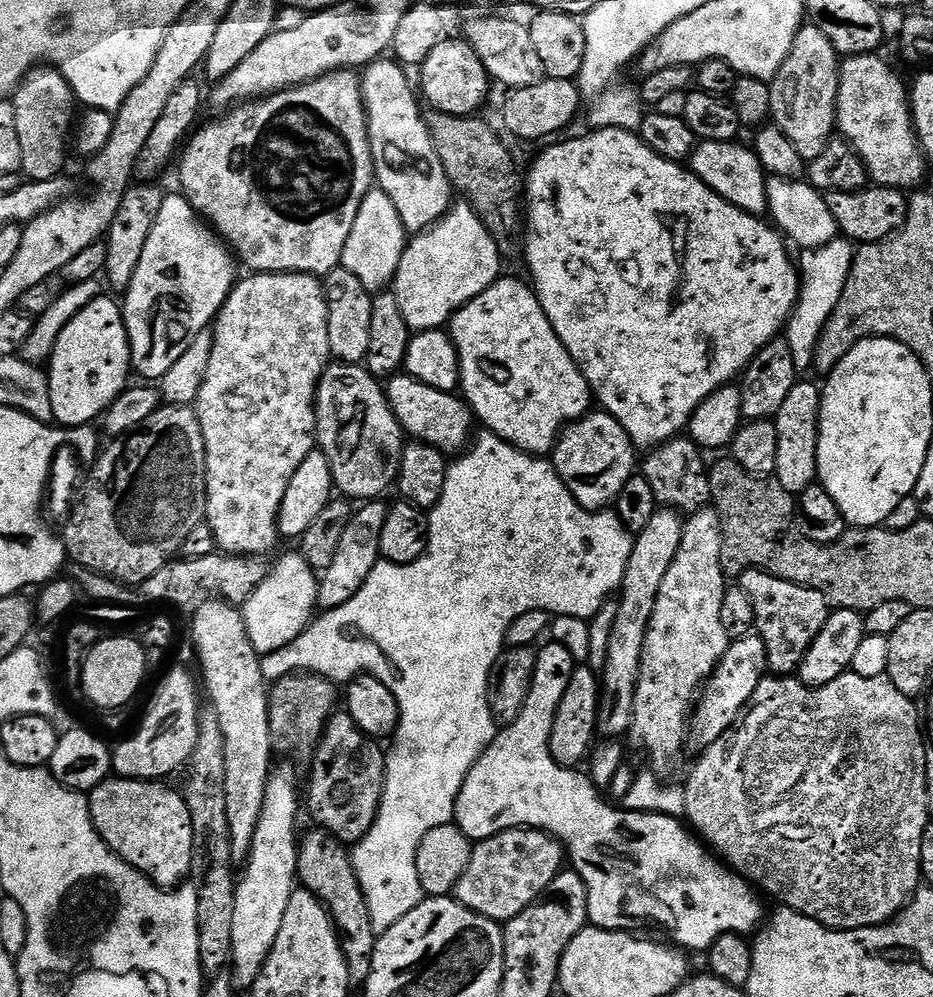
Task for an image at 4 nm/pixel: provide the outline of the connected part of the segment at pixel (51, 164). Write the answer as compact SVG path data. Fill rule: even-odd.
M37 66L21 80L10 103L14 106L14 114L18 114L18 138L22 141L22 172L28 180L53 180L65 171L64 163L70 152L70 137L78 120L78 101L74 89L60 69L55 66Z

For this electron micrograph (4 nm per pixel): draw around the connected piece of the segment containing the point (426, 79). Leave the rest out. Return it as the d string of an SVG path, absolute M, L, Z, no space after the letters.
M449 38L442 42L442 46L437 46L430 58L426 58L419 72L420 84L424 87L423 99L428 99L437 112L445 112L451 116L471 116L479 113L479 108L488 96L489 74L467 39Z

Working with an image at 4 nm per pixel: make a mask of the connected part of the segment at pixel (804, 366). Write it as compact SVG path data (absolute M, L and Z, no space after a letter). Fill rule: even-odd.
M837 236L824 247L801 251L801 258L798 258L798 271L801 275L800 297L784 334L791 348L791 358L794 360L797 373L804 374L804 371L815 365L815 352L820 335L830 314L841 301L842 292L852 270L855 249L855 245L847 237Z

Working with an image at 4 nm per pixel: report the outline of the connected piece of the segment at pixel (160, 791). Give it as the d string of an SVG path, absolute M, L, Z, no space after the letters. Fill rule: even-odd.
M109 778L104 781L103 784L99 784L98 787L93 788L88 796L88 809L92 815L92 825L96 828L97 834L104 839L105 844L112 849L115 855L119 856L121 860L125 860L131 868L138 869L143 876L148 877L149 880L155 882L160 888L165 890L175 889L177 886L183 885L184 880L194 868L194 857L196 851L194 850L194 826L192 825L192 819L190 818L190 810L186 806L183 795L179 791L176 792L172 788L167 788L167 783L153 782L151 780L125 780L123 778Z

